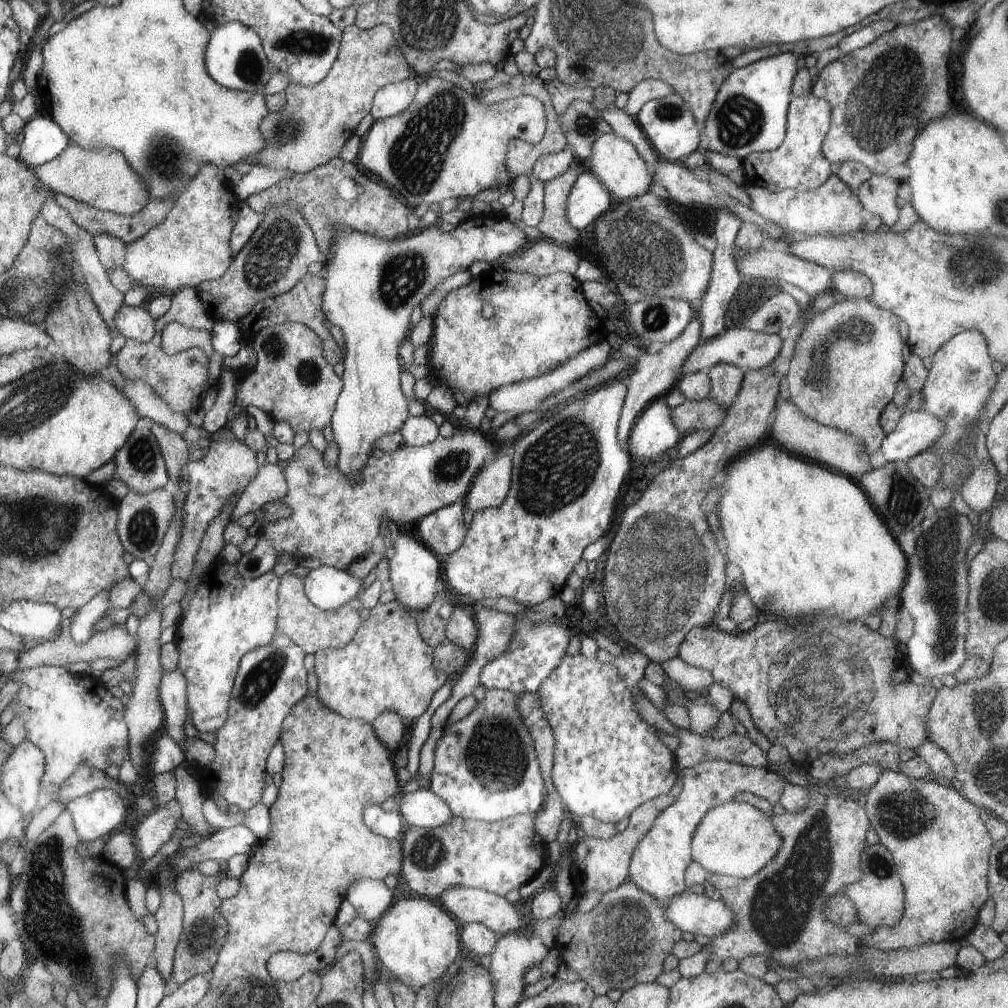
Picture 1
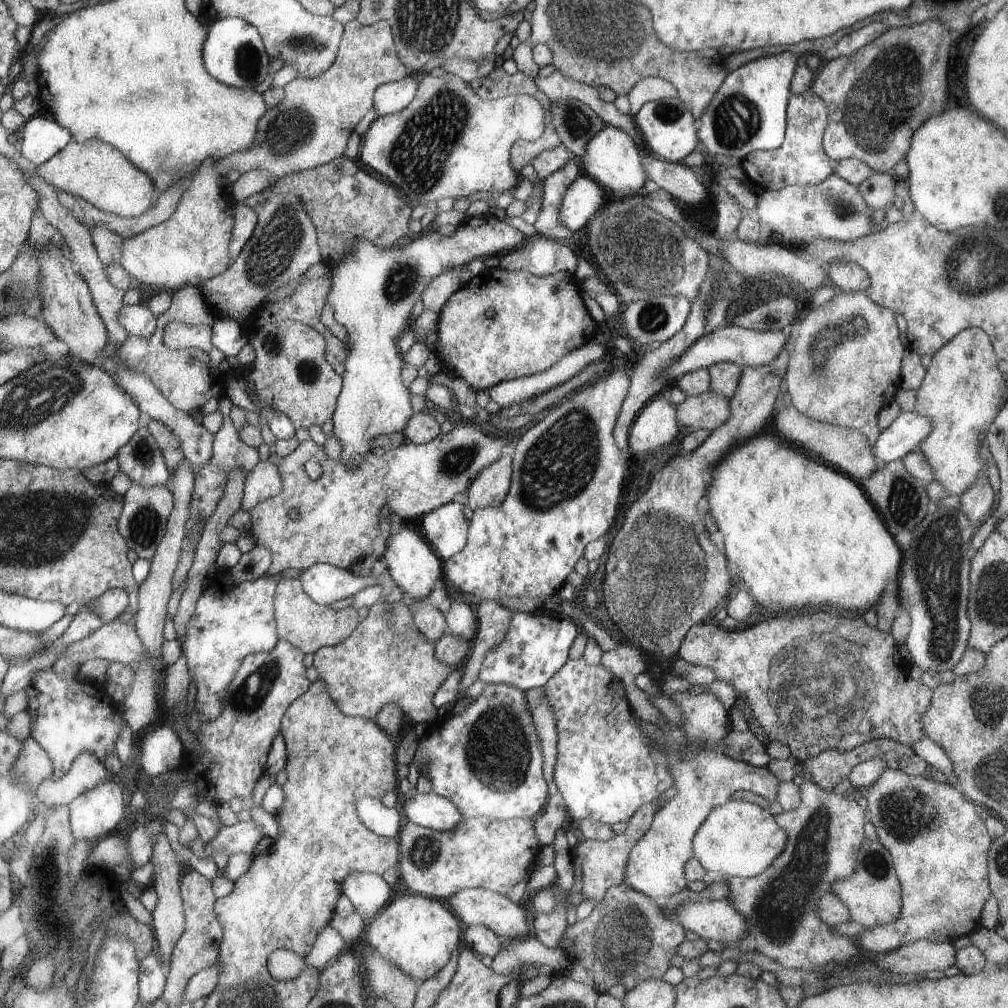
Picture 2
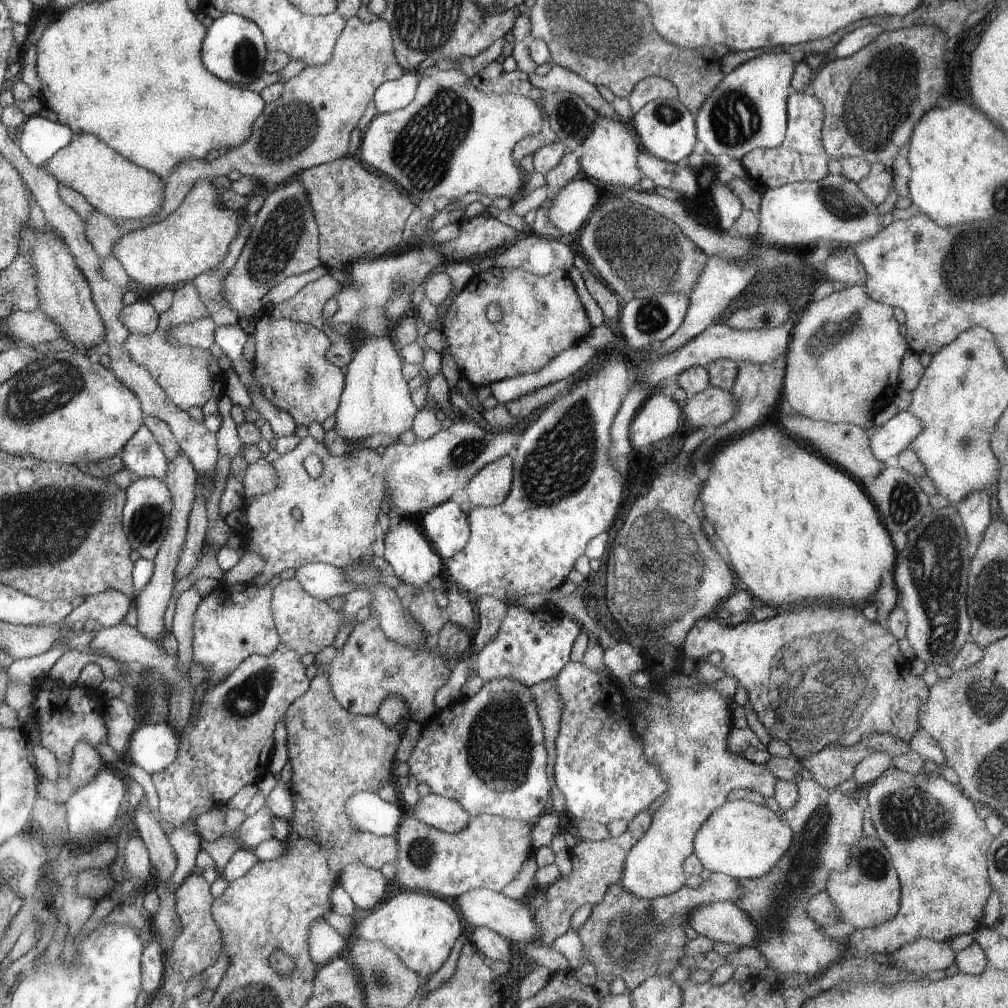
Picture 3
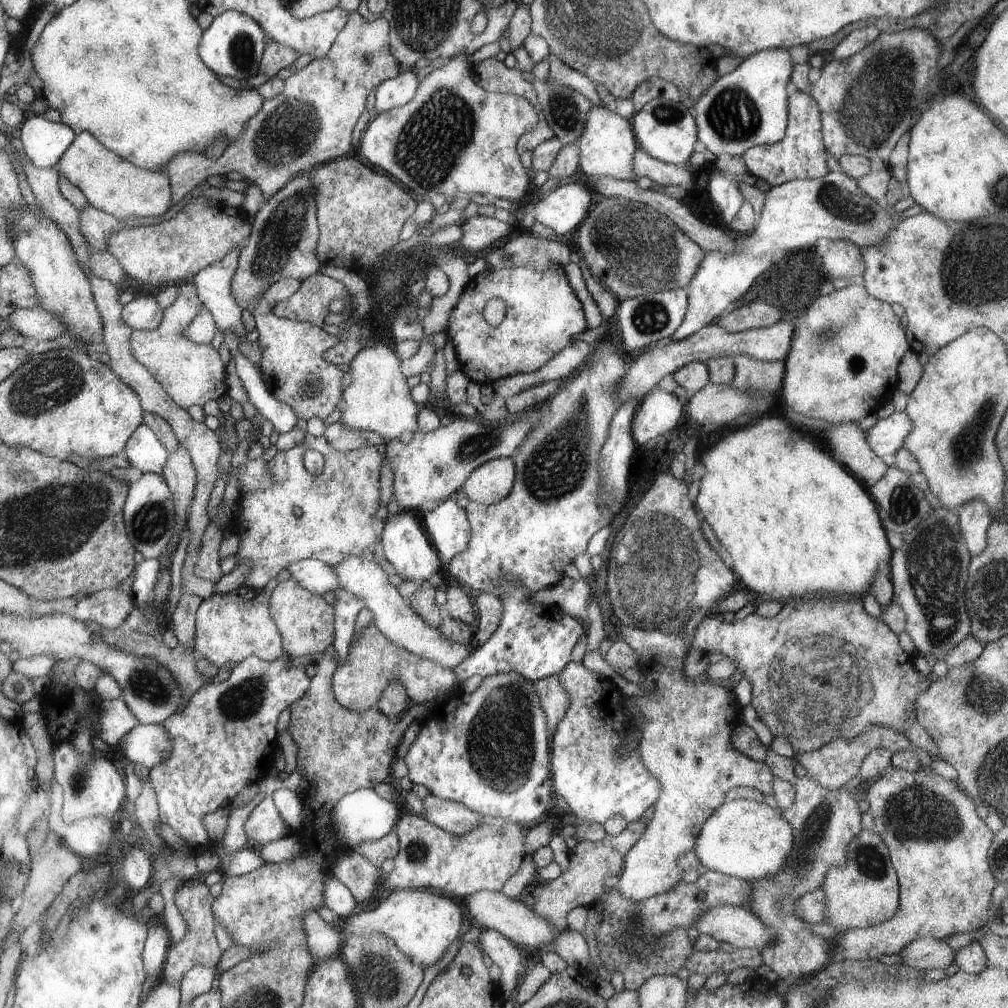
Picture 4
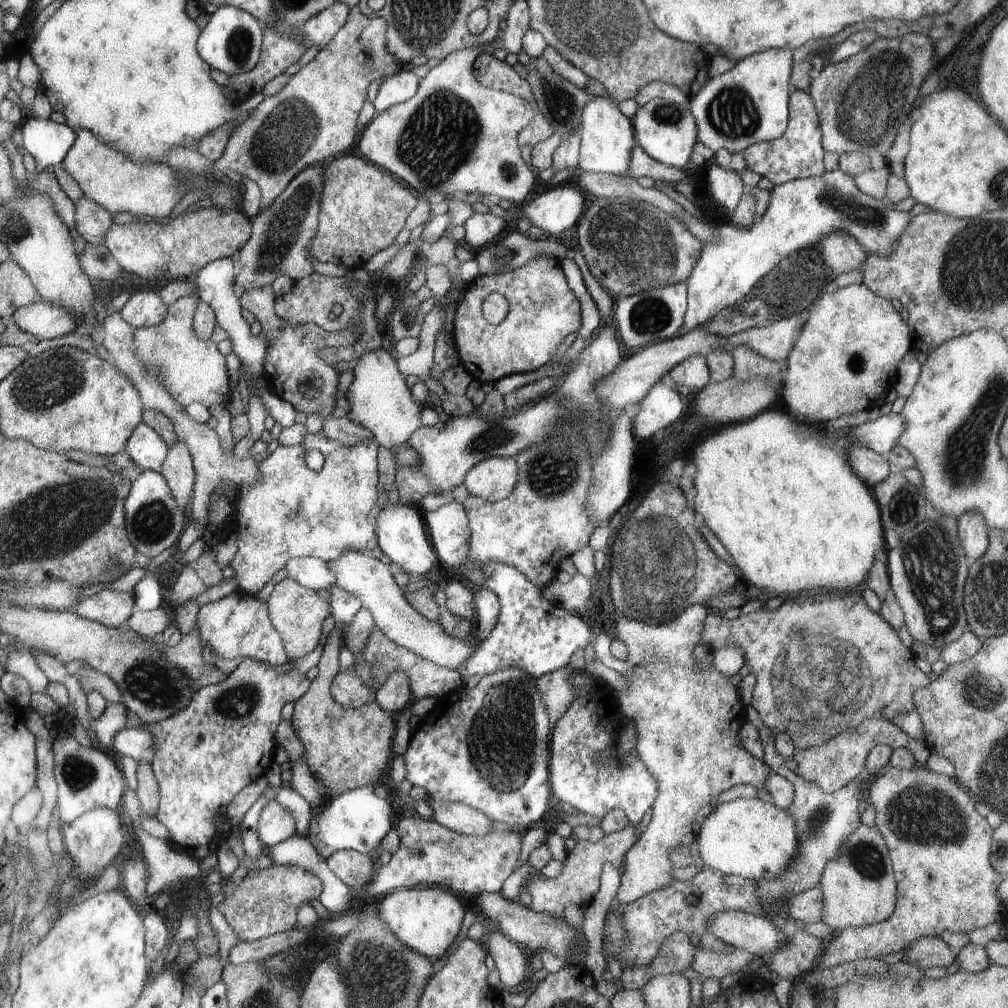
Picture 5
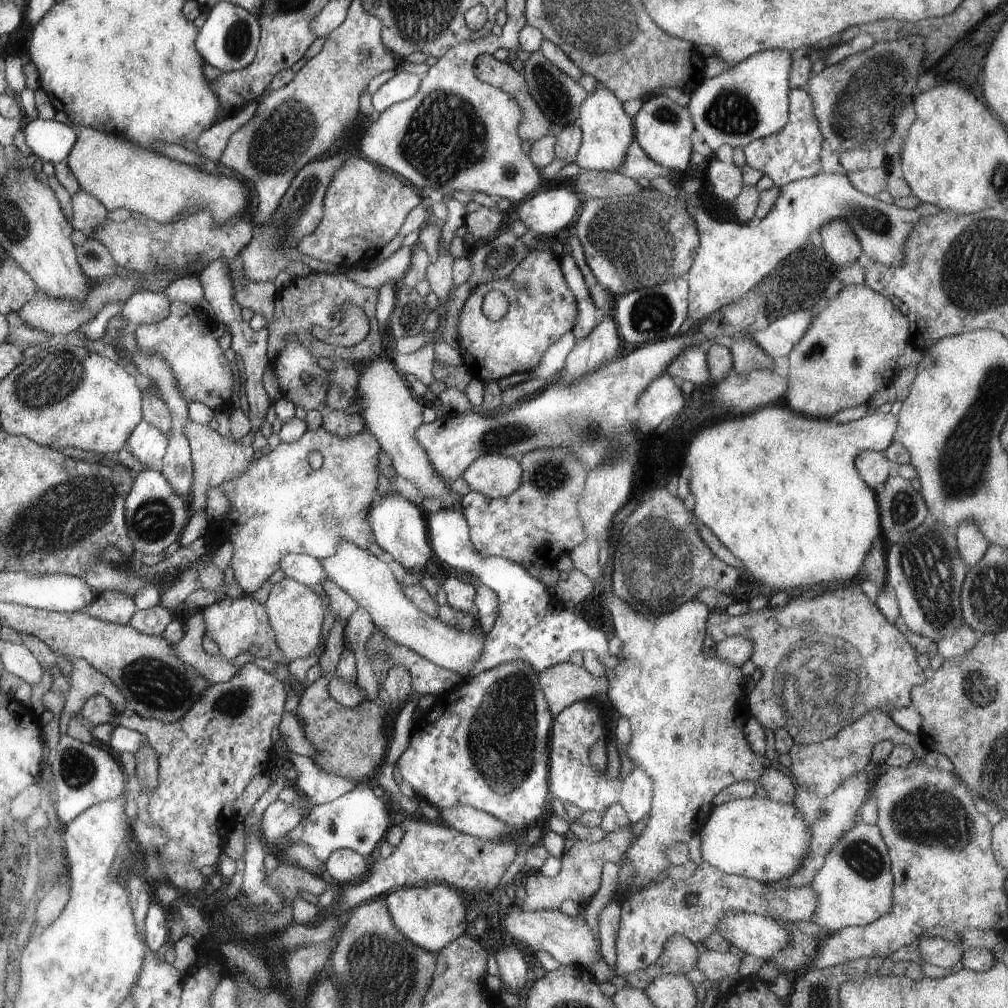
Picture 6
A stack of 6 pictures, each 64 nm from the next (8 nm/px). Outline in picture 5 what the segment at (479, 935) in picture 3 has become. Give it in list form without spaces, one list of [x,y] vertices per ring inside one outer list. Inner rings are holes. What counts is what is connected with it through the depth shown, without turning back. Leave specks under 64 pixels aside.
[[[491,932],[485,944],[489,948],[487,954],[491,954],[491,962],[495,962],[495,970],[499,972],[497,984],[501,990],[515,988],[531,976],[533,966],[525,962],[523,954],[519,952],[519,946],[507,940],[501,932]]]

